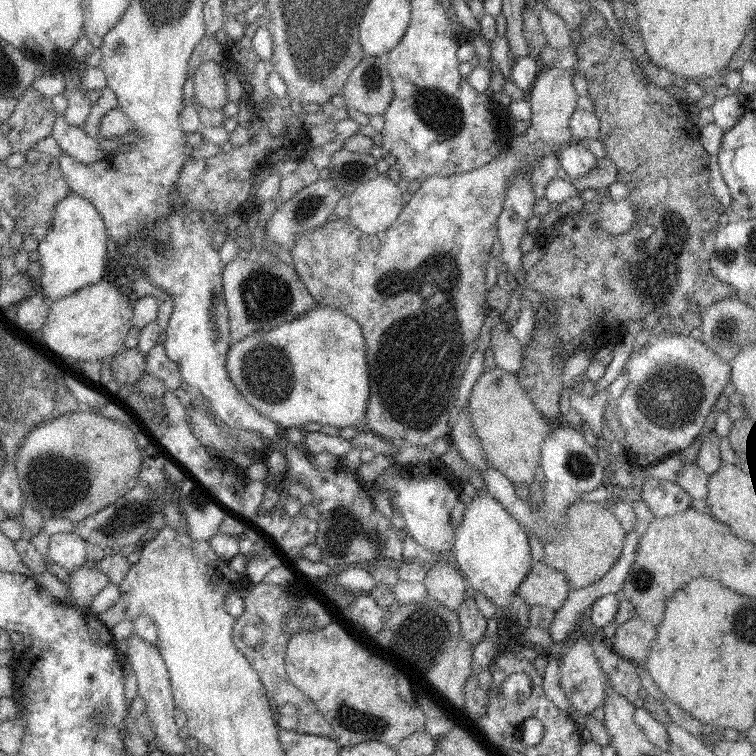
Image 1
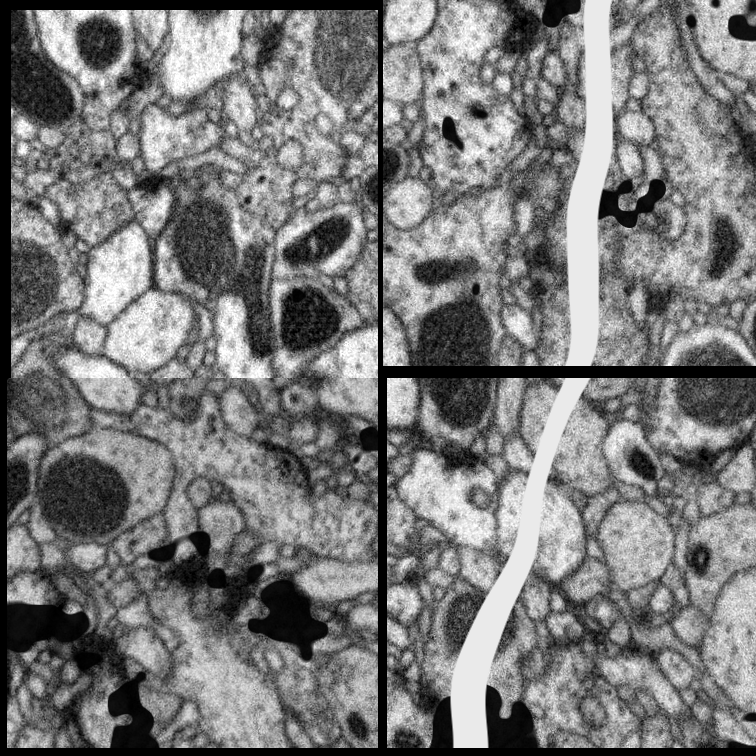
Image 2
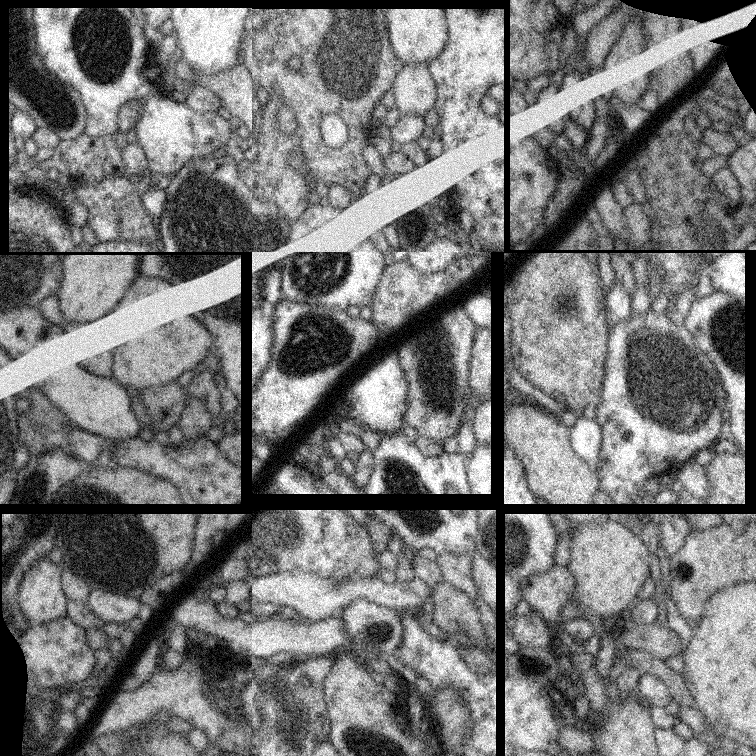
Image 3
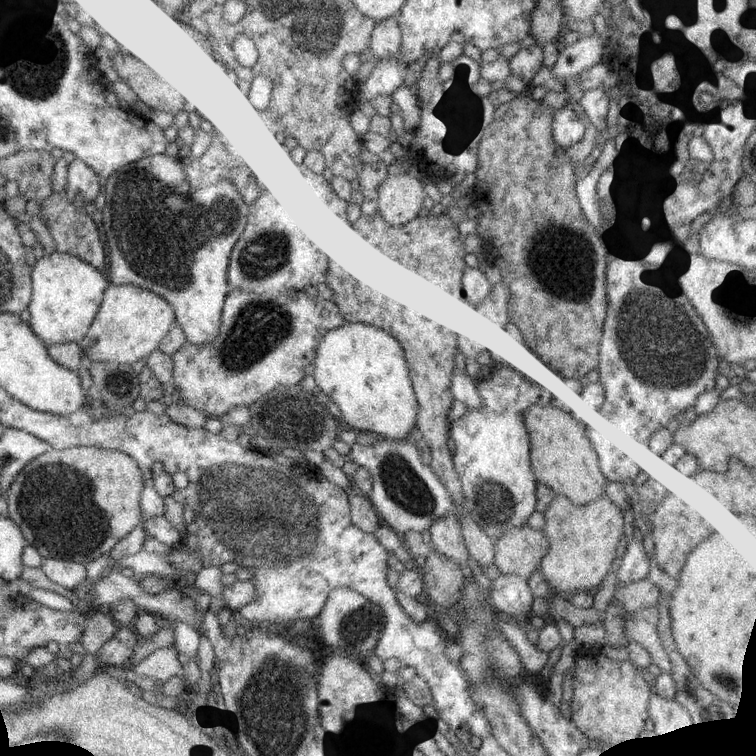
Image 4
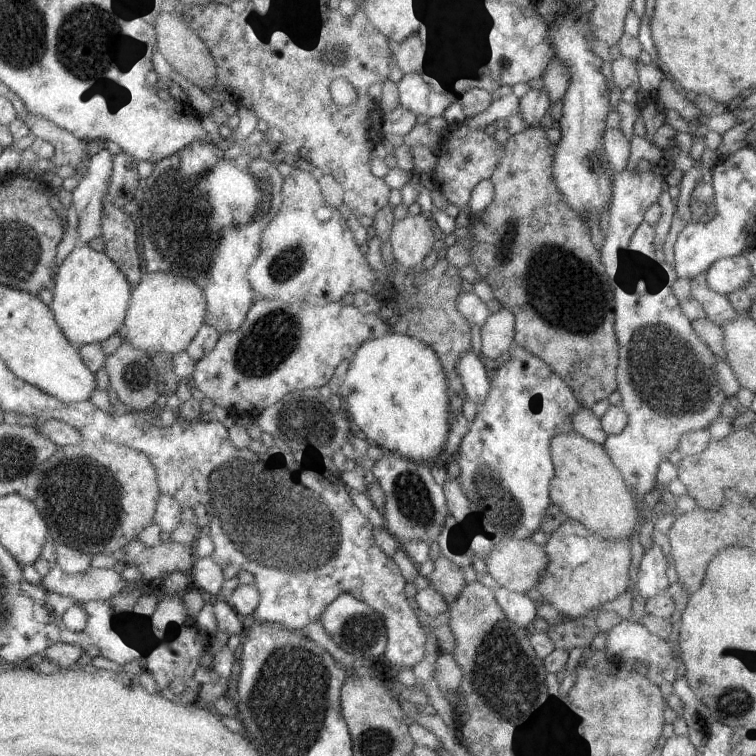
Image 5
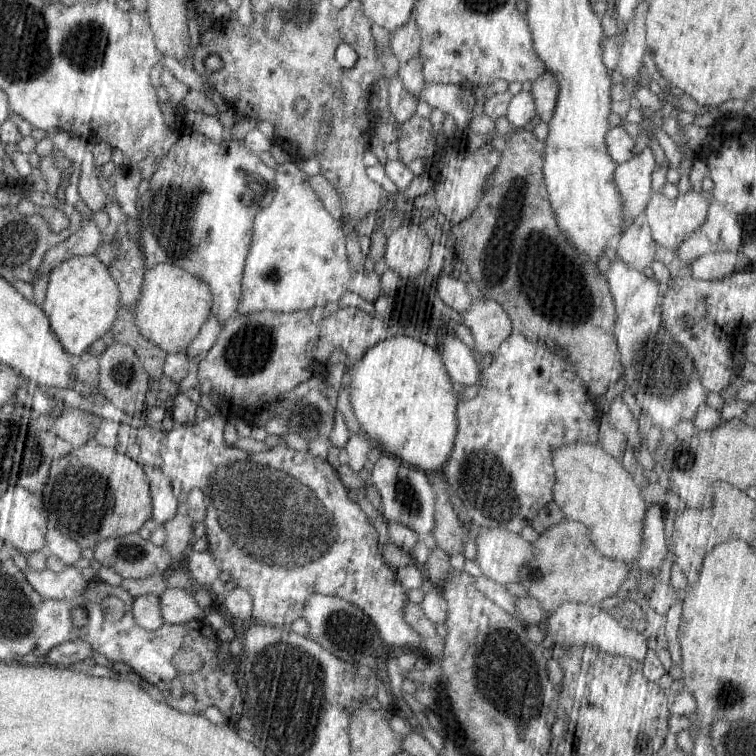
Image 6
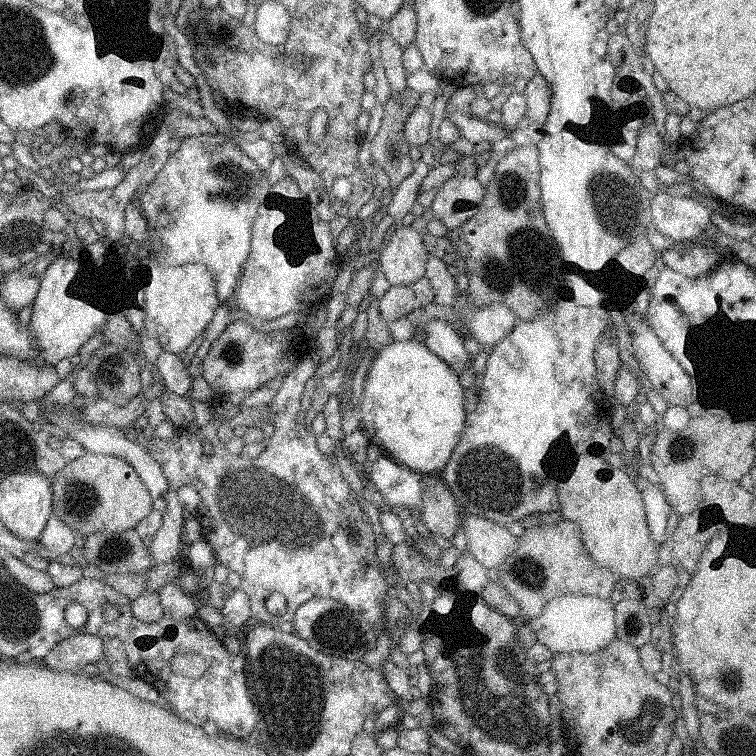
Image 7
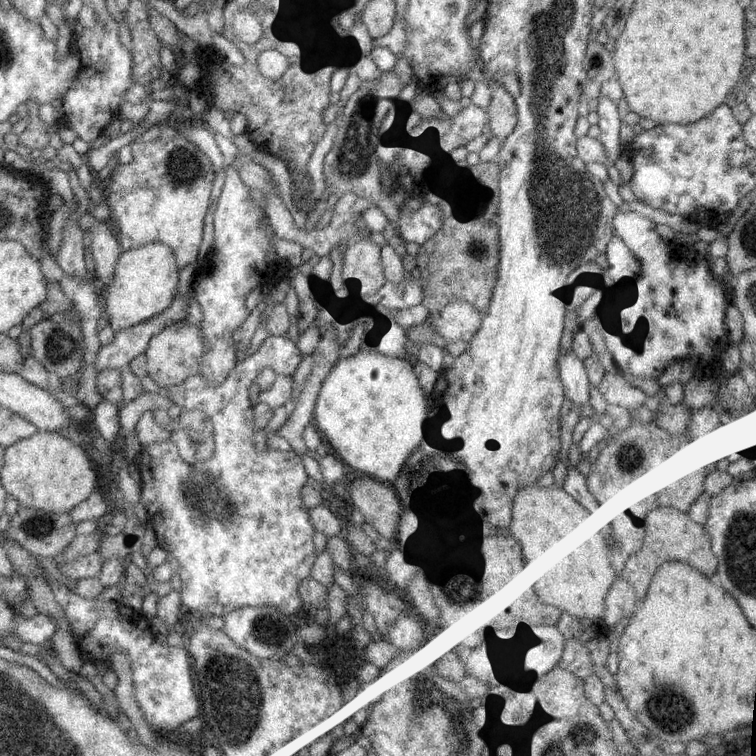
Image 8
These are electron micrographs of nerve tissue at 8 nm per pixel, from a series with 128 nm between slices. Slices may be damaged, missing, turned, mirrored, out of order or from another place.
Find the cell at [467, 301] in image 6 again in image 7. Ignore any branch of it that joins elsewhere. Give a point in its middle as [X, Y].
[445, 291]

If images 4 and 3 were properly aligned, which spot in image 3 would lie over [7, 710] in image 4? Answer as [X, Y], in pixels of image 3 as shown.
[39, 746]

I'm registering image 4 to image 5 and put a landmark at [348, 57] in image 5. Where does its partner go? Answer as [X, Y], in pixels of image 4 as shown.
[324, 30]

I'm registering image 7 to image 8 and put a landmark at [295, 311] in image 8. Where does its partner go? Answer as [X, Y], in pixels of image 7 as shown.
[339, 311]

